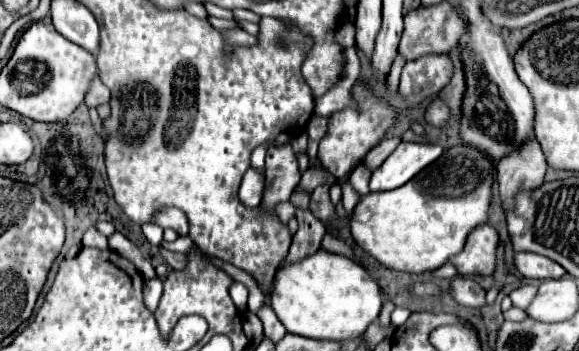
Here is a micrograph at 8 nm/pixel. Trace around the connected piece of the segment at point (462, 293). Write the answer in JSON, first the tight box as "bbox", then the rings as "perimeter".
{"bbox":[452,277,488,309],"perimeter":[[[462,277],[454,279],[452,297],[458,303],[462,303],[466,307],[474,307],[474,309],[482,309],[488,305],[486,303],[486,291],[472,279],[462,279]]]}

